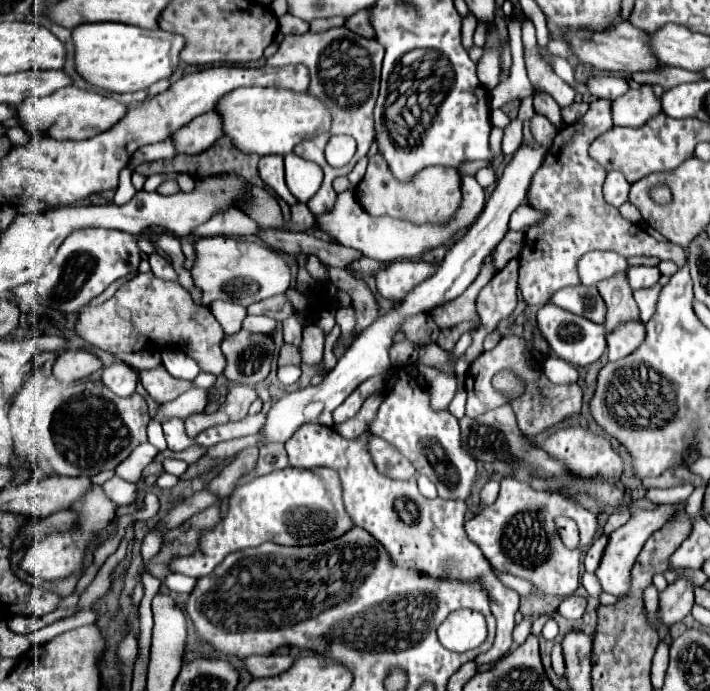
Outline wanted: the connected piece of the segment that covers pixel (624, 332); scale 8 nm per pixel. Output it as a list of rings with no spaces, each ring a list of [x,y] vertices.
[[[626,323],[608,335],[608,361],[620,361],[638,349],[644,341],[642,323]]]

